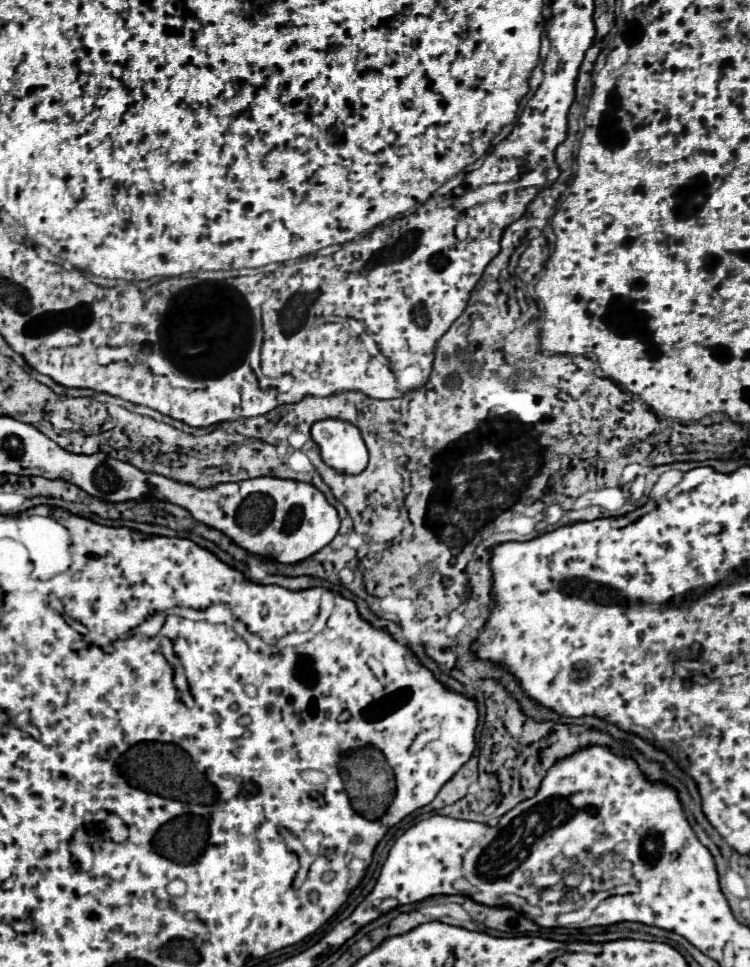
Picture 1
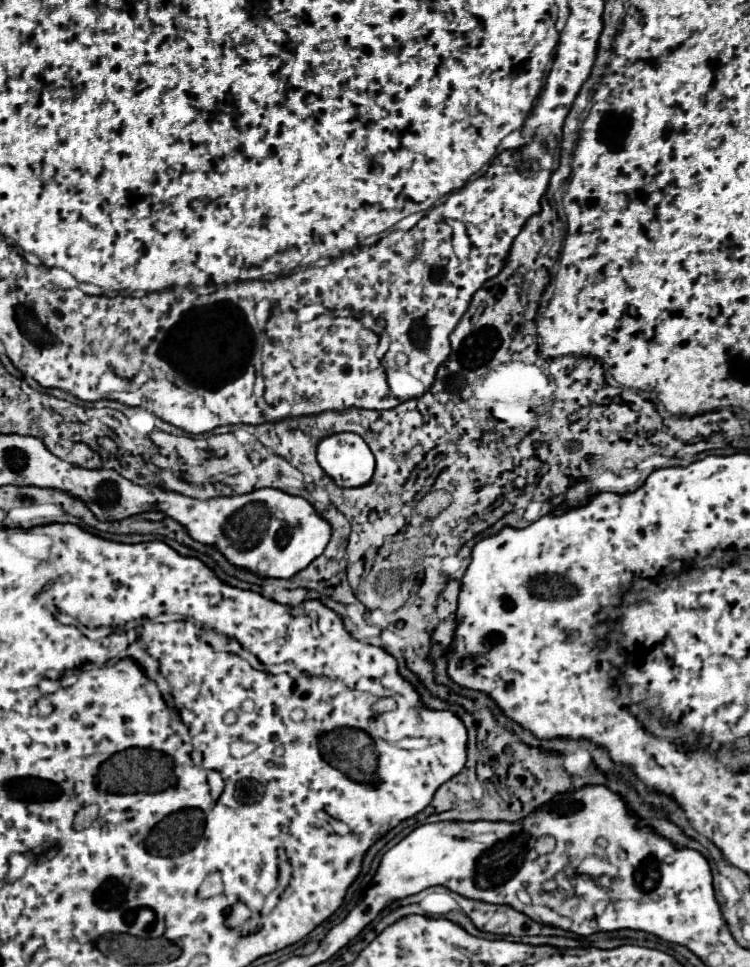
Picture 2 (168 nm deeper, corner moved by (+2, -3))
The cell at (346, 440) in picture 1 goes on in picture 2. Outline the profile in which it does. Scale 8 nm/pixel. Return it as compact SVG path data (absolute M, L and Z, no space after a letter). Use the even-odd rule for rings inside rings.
M341 432L323 438L317 446L317 460L341 488L367 484L375 470L375 458L369 446L353 432Z

